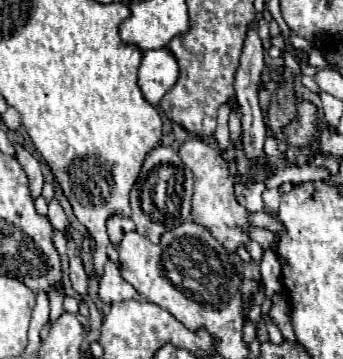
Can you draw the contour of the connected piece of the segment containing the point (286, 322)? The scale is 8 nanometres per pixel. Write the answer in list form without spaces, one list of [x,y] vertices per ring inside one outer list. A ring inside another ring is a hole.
[[[274,294],[274,304],[272,304],[272,310],[270,310],[270,318],[272,322],[280,328],[282,336],[288,340],[288,342],[298,342],[296,336],[294,336],[294,330],[292,330],[292,324],[290,324],[290,312],[288,312],[288,304],[282,300],[280,294]]]

